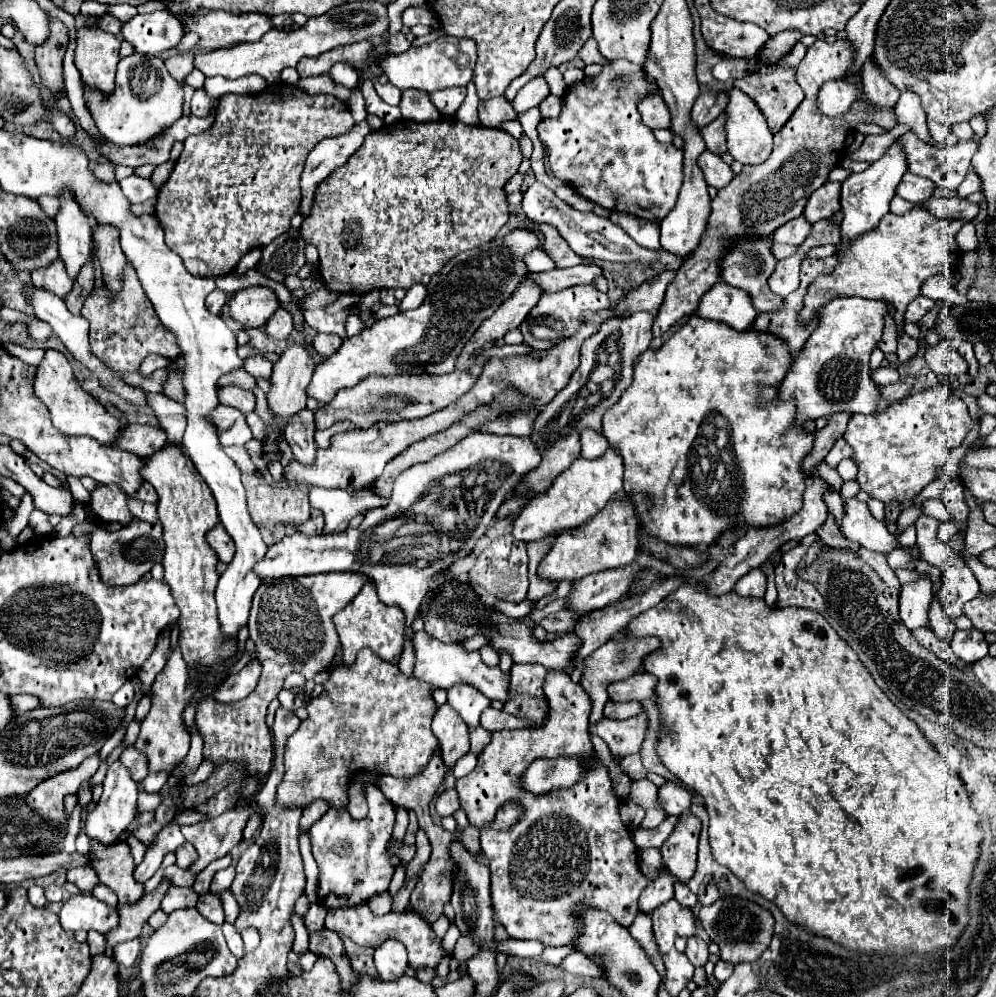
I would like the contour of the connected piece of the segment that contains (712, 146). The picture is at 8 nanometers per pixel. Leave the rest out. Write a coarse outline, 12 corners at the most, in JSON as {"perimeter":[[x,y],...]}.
{"perimeter":[[726,112],[700,130],[706,148],[726,152]]}

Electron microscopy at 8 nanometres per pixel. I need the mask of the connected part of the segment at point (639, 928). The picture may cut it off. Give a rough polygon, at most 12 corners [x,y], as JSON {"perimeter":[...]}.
{"perimeter":[[638,912],[630,930],[642,948],[654,958],[664,980],[664,964],[658,956],[650,916]]}

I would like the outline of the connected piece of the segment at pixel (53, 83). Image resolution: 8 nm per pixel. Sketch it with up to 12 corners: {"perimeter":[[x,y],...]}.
{"perimeter":[[50,18],[50,36],[36,46],[36,66],[50,90],[64,90],[62,58],[68,28]]}

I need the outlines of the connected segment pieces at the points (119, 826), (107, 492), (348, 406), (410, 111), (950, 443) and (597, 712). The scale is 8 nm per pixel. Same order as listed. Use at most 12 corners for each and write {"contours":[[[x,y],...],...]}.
{"contours":[[[118,760],[84,820],[88,838],[118,842],[134,820],[138,784]],[[110,484],[90,492],[90,508],[104,522],[132,520],[126,494]],[[468,372],[368,376],[316,410],[316,428],[428,416],[474,386]],[[402,90],[400,112],[412,122],[436,122],[440,112],[420,90]],[[950,384],[854,414],[860,490],[912,500],[974,420]],[[624,632],[584,660],[582,688],[604,718],[606,688],[640,670],[658,638]]]}

